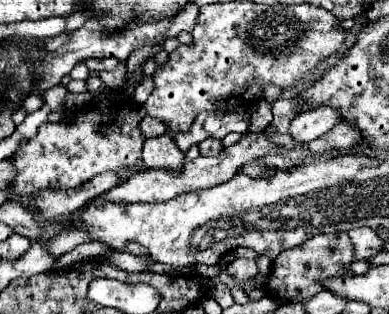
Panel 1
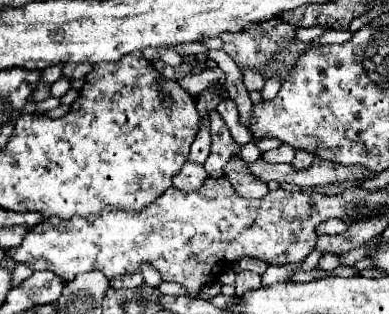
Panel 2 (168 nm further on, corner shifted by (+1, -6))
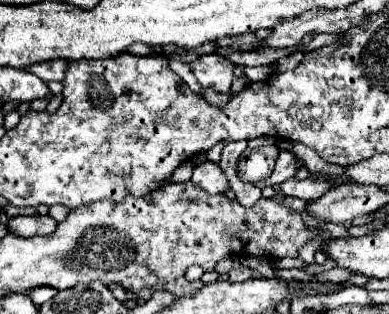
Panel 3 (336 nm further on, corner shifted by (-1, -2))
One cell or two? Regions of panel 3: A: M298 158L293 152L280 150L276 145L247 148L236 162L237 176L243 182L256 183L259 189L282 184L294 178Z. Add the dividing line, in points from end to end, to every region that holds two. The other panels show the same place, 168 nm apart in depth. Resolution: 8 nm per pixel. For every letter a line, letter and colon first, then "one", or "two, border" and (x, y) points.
A: two, border (280, 150), (271, 173), (257, 184)

